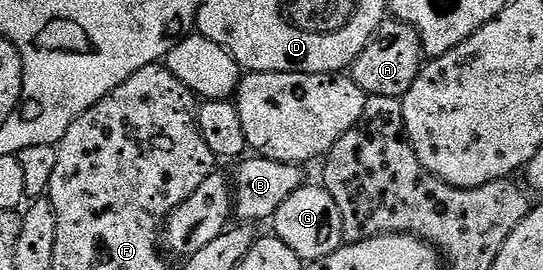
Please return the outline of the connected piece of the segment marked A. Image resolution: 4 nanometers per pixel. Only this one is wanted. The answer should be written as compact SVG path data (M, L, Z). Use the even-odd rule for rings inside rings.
M387 20L372 36L368 48L356 56L348 77L368 96L388 96L401 99L412 88L416 76L424 65L424 51L420 36L408 24Z

